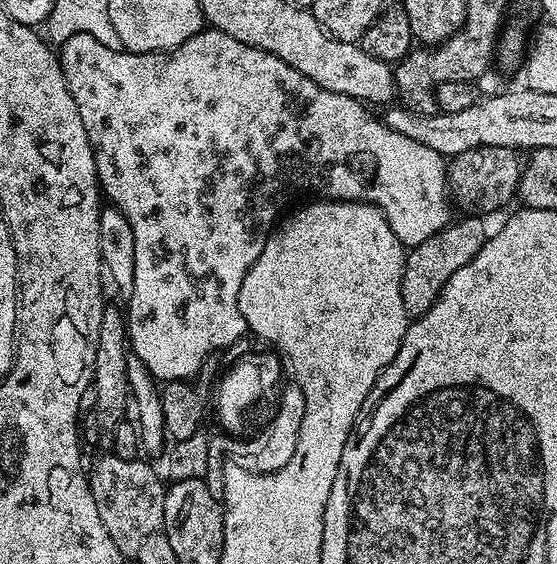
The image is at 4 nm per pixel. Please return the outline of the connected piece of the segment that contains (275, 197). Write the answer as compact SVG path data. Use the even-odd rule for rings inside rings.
M204 29L171 51L149 53L114 51L101 45L89 33L77 33L61 44L57 54L63 76L69 85L69 93L73 101L77 101L77 113L81 113L85 133L89 137L91 148L95 150L95 174L99 176L102 194L106 198L108 195L113 206L125 213L125 221L129 221L129 229L133 229L135 268L133 293L125 303L127 341L130 354L144 362L145 368L156 381L172 383L178 379L194 380L198 376L195 374L202 369L203 362L214 351L223 351L226 347L233 346L242 335L248 334L247 322L245 317L241 317L239 308L241 281L245 281L245 273L249 273L253 261L261 257L261 249L265 249L265 241L280 218L279 210L287 206L290 208L290 203L298 195L311 195L307 197L314 197L319 201L372 203L389 223L389 229L393 229L393 233L407 249L421 245L421 241L429 241L433 233L452 222L453 203L447 190L447 163L444 156L433 153L429 145L421 145L417 141L409 141L409 137L401 137L401 133L393 133L393 129L384 125L382 118L375 116L374 119L367 115L368 108L360 100L333 93L317 85L317 81L309 81L309 77L305 77L273 53L262 51L253 45L245 45L220 31Z

